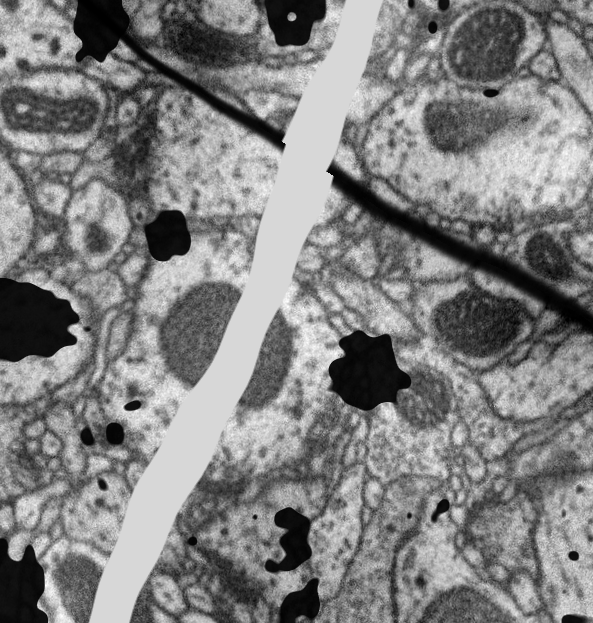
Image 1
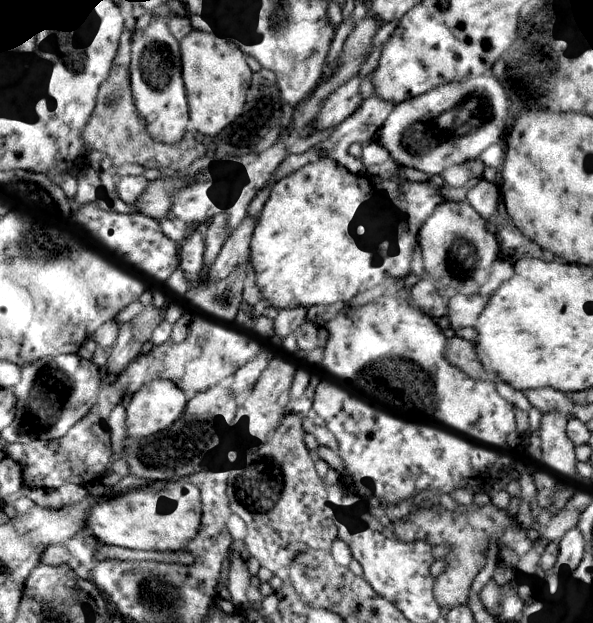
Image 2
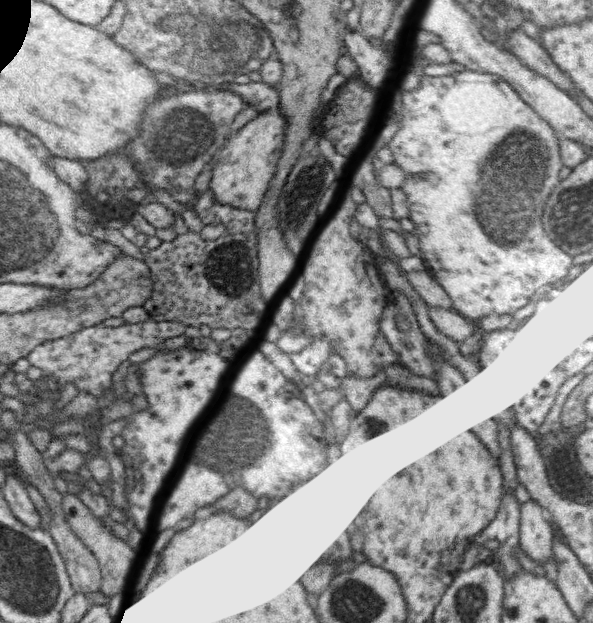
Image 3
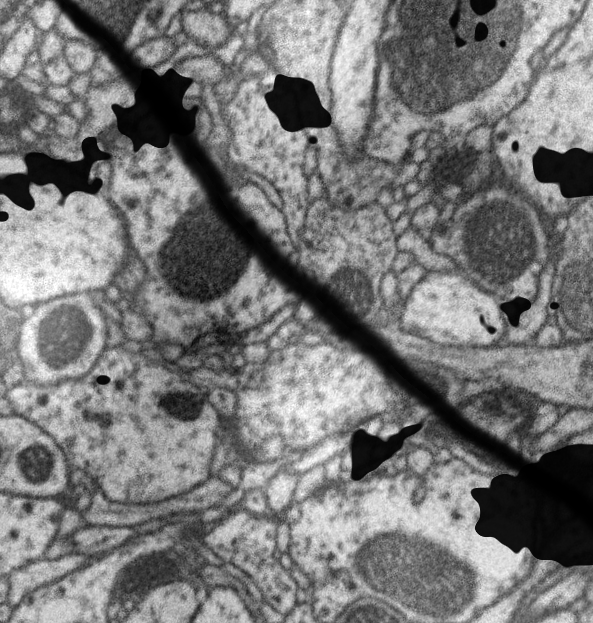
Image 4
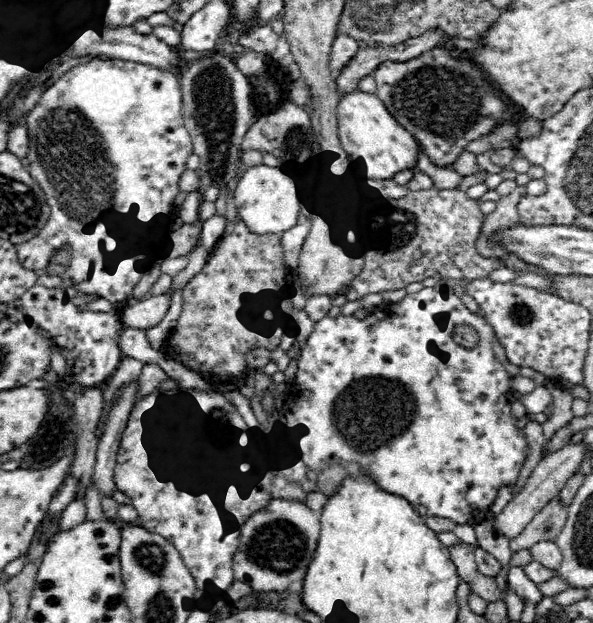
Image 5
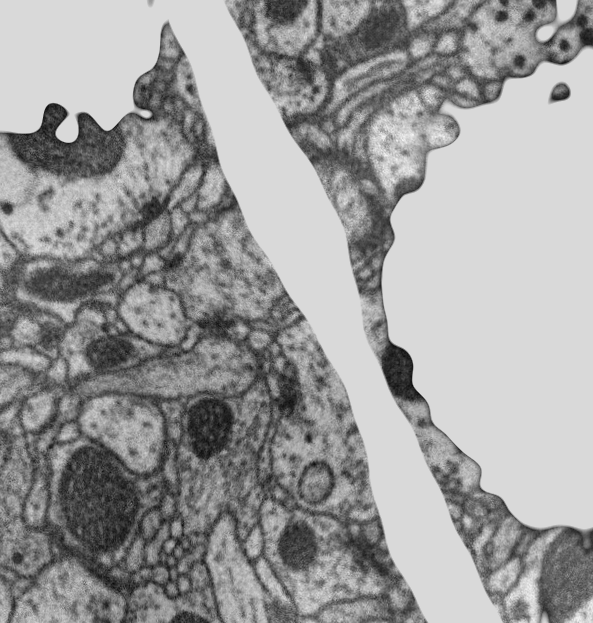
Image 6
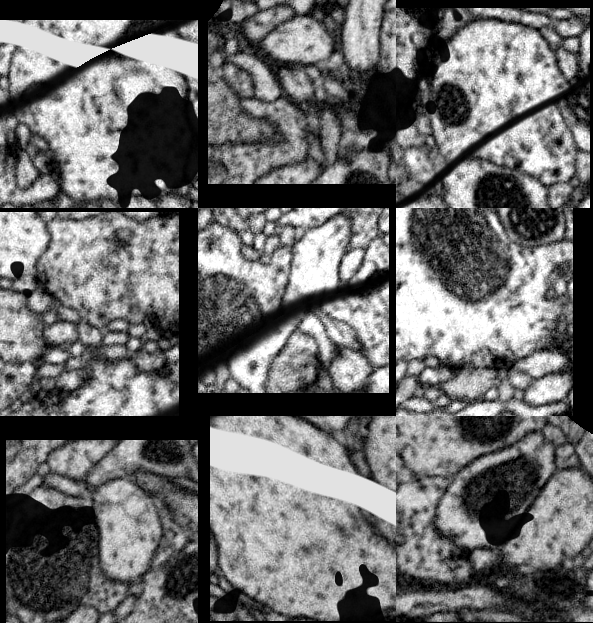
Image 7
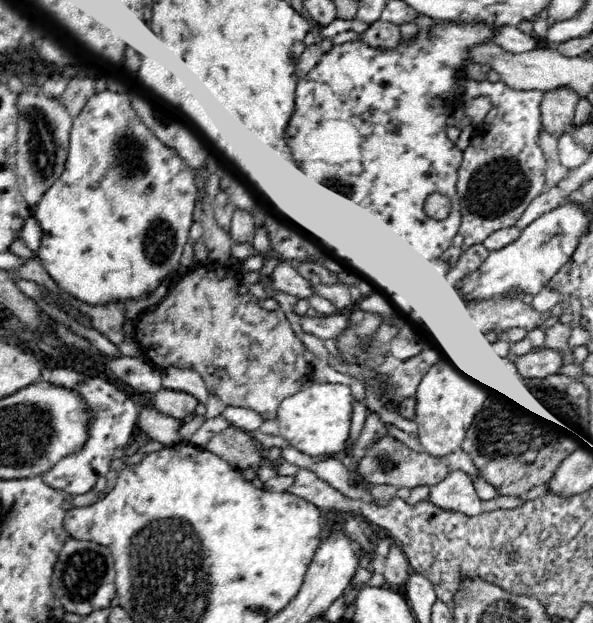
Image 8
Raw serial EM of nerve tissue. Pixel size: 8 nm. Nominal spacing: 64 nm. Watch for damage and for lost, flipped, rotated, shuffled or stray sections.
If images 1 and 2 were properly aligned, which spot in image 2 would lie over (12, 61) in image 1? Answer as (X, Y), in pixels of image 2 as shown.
(465, 57)

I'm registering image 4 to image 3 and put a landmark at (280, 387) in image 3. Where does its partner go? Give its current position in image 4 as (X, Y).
(239, 321)

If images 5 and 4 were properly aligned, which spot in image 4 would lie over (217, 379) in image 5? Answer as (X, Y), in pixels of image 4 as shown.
(223, 412)

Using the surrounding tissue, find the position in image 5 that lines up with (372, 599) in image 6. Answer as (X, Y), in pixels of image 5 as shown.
(588, 376)

